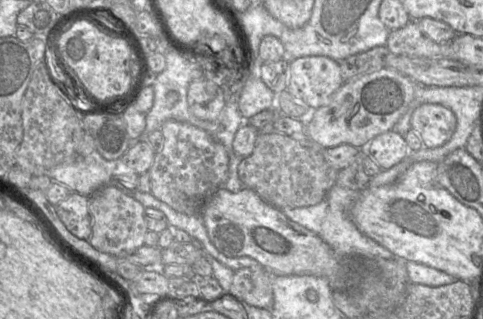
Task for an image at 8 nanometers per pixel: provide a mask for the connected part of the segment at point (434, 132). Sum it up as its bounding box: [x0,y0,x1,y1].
[410,103,457,148]

